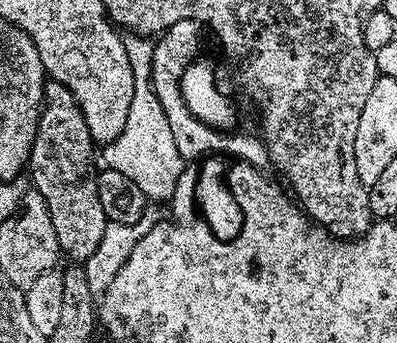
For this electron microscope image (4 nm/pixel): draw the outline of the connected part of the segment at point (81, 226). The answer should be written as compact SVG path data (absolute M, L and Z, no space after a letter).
M47 80L42 114L30 152L29 184L44 195L52 214L52 227L56 227L58 248L74 263L84 263L95 254L107 225L104 203L100 203L99 170L94 169L94 157L96 161L96 142L90 138L88 123L84 123L84 111L80 111L78 100L59 81Z

